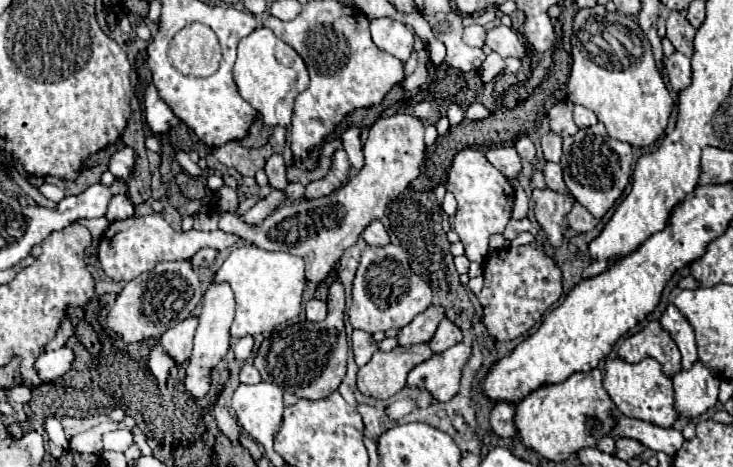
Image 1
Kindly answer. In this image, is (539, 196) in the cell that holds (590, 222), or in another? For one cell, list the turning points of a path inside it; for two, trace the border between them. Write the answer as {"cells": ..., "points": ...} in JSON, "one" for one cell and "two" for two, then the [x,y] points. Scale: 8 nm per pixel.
{"cells":"two","points":[[567,227],[566,215],[570,212],[571,206],[574,204],[575,200]]}

